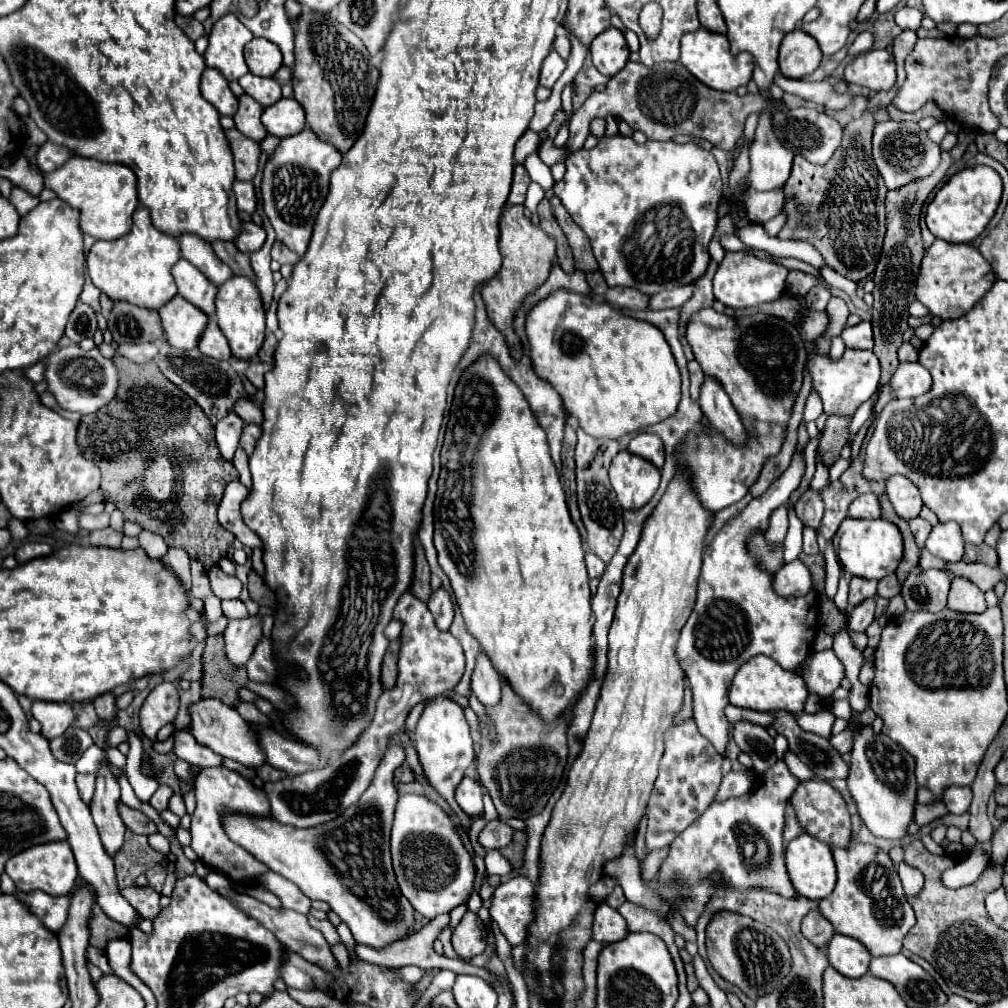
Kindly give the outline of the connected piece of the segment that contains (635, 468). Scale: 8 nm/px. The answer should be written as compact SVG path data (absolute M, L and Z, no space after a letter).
M621 451L611 463L609 479L621 507L639 509L657 491L661 473L651 461L645 461L643 457Z

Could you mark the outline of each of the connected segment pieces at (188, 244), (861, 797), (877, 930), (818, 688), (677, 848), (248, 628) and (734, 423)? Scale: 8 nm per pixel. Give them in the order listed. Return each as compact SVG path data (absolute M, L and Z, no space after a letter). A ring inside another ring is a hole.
M183 235L181 237L181 253L189 263L193 263L215 287L221 287L225 281L233 277L231 269L219 261L219 257L213 253L211 245L201 241L195 235Z
M871 727L863 729L861 735L857 735L851 751L847 785L859 807L863 823L875 837L891 841L907 837L907 827L913 823L913 805L917 793L917 781L913 771L913 757L889 737L875 735Z
M851 843L849 849L833 849L837 865L837 885L833 893L819 901L819 911L829 919L837 933L861 941L873 957L895 955L901 941L915 925L915 913L905 897L897 867L891 857L875 845Z
M827 649L805 657L805 661L801 663L801 677L811 695L817 695L819 699L829 699L845 677L845 671L835 653Z
M779 759L773 767L767 769L762 779L755 783L751 791L741 797L729 797L725 801L711 803L709 809L695 821L693 827L687 827L683 833L679 833L679 837L671 845L671 851L665 863L659 869L661 881L685 881L693 885L693 891L687 893L689 895L687 903L681 907L681 913L687 925L691 927L695 925L707 899L713 895L711 883L707 881L709 873L713 871L721 871L723 879L737 889L765 887L765 889L773 889L775 893L783 897L795 895L795 889L785 869L785 857L783 857L783 819L785 819L787 801L793 789L797 787L799 779L791 775L785 759ZM745 827L755 829L757 835L765 839L769 847L769 855L765 863L753 865L745 861L743 851L741 851L741 841L739 841L739 829L745 829Z
M263 615L231 619L225 631L225 653L233 665L245 665L261 641L263 633Z
M705 377L699 405L701 405L703 415L709 419L709 423L715 429L721 429L721 433L725 433L725 437L729 437L729 441L733 441L733 445L745 445L743 423L741 423L733 403L725 395L723 387L715 379Z

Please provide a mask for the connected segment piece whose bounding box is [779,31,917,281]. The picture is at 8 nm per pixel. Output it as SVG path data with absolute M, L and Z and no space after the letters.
M903 31L895 43L893 43L893 55L895 55L895 63L897 63L897 85L891 89L891 91L881 91L881 93L875 93L871 99L869 99L869 105L867 105L867 111L847 123L843 127L843 141L841 141L841 147L837 149L837 153L833 155L833 159L827 163L827 165L809 165L809 161L801 155L795 157L793 161L793 171L791 171L791 177L787 179L785 183L785 211L789 213L789 221L787 225L783 227L783 231L779 233L781 239L799 239L799 241L809 241L825 259L825 263L835 269L837 273L845 275L847 279L851 281L859 281L863 277L867 277L869 273L875 271L875 265L881 257L881 245L883 245L883 237L885 237L885 193L887 193L887 187L883 183L883 177L879 175L875 163L873 163L873 157L871 157L871 137L873 137L873 129L875 129L875 119L873 119L873 113L875 109L879 107L887 107L891 103L891 99L895 97L899 85L905 81L905 69L903 69L903 61L907 57L907 53L913 49L917 41L917 35L915 31Z

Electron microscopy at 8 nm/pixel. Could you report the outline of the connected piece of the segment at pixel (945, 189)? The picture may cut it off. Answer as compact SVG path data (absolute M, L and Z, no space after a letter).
M975 165L959 171L945 183L927 207L927 227L929 231L947 243L971 243L991 221L995 209L1001 201L1003 183L995 169L985 165Z

